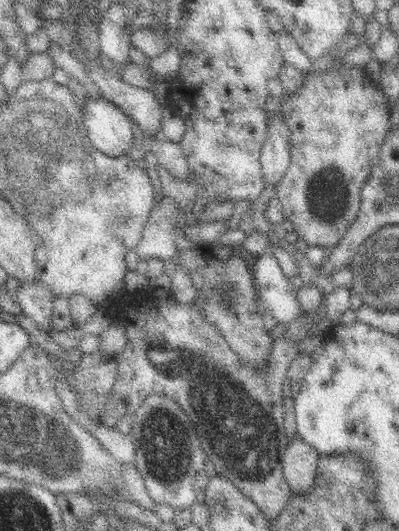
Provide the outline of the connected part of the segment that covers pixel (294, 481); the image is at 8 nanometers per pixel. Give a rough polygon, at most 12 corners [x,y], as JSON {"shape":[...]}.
{"shape":[[298,433],[281,465],[292,493],[313,487],[319,457]]}

